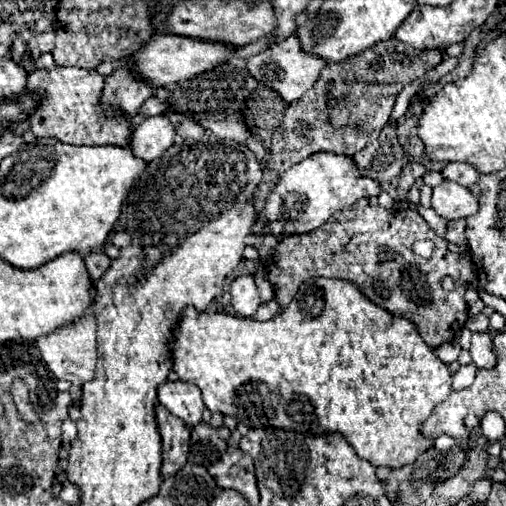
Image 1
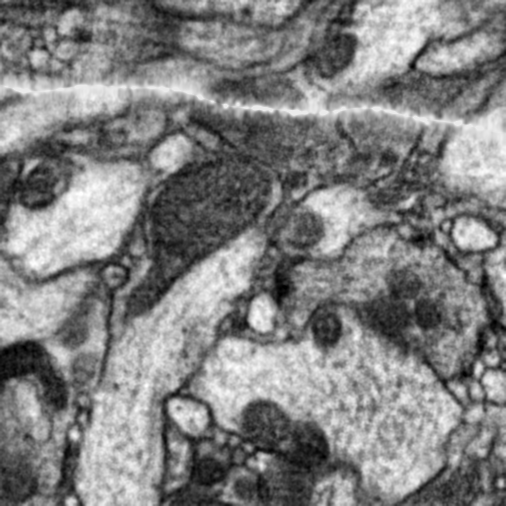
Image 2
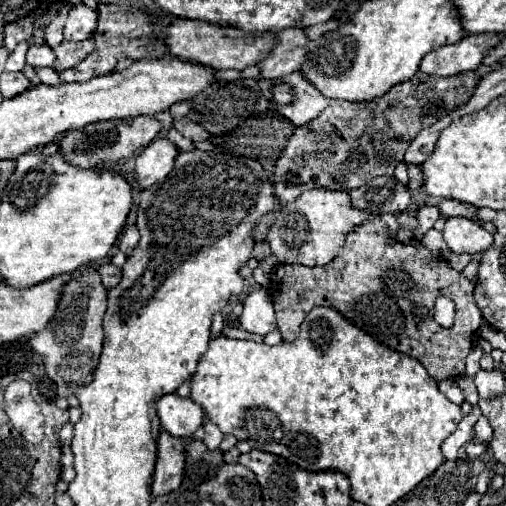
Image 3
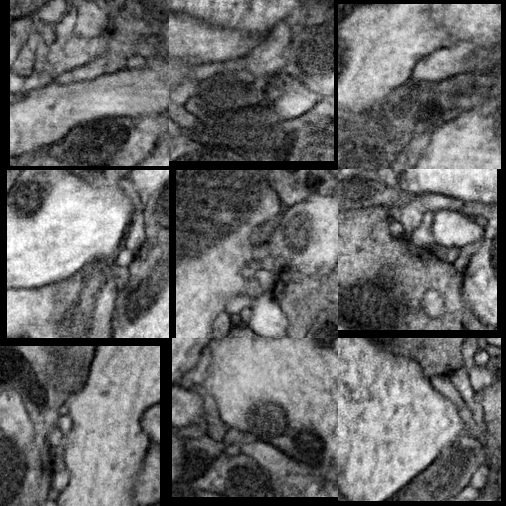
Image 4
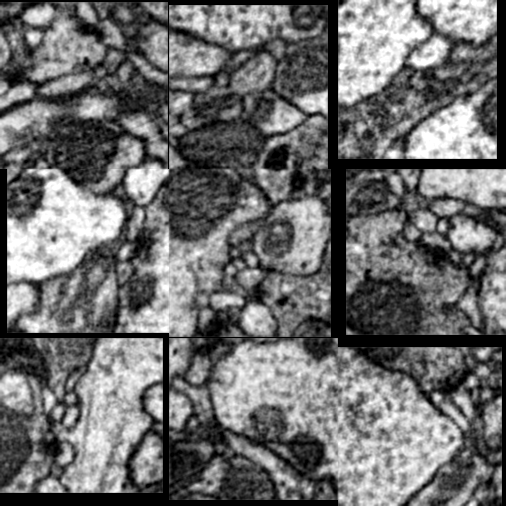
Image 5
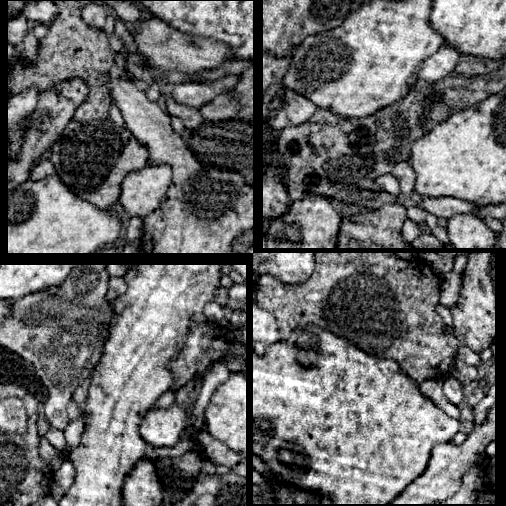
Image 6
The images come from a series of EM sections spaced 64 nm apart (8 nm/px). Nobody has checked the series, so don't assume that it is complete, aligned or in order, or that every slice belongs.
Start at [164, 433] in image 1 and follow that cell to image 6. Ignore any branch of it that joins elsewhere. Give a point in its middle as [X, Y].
[143, 491]

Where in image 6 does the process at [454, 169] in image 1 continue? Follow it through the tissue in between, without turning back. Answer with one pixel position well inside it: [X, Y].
[444, 207]

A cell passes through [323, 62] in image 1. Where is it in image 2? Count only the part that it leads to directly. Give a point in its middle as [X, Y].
[293, 94]

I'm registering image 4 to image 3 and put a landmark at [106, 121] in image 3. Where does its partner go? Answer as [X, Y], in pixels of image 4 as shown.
[116, 118]

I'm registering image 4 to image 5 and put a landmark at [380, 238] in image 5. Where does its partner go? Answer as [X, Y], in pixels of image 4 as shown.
[363, 233]

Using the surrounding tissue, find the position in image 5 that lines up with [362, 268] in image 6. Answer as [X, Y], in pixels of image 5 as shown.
[381, 267]

